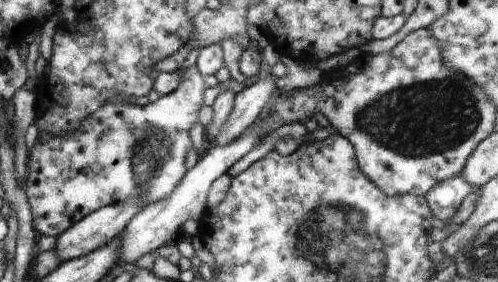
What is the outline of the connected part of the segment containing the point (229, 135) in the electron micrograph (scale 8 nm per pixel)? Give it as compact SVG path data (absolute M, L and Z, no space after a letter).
M264 78L235 94L230 116L213 139L215 144L226 146L236 138L240 138L240 134L254 124L258 114L264 110L274 88L276 88L274 78Z

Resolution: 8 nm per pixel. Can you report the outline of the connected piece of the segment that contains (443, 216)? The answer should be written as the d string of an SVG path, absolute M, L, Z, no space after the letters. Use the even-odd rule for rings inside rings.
M462 173L450 180L444 180L435 184L427 193L426 200L432 214L442 220L444 223L450 223L450 220L454 218L454 214L458 212L458 207L462 204L462 201L472 190L475 190L475 186L468 184Z

